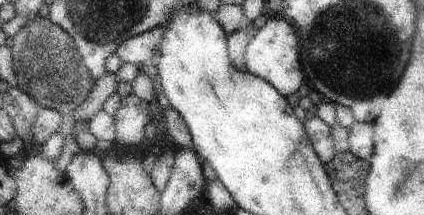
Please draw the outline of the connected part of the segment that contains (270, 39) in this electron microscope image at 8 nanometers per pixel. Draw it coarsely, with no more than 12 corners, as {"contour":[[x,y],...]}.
{"contour":[[267,20],[248,45],[248,72],[286,97],[306,83],[297,28]]}

